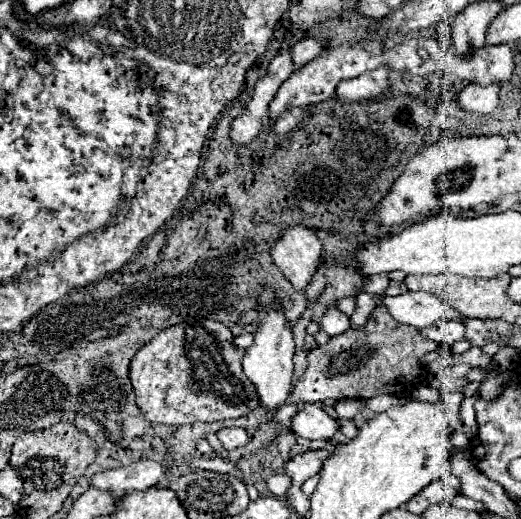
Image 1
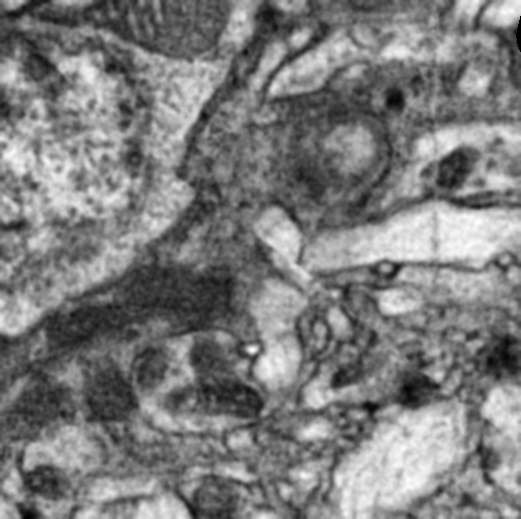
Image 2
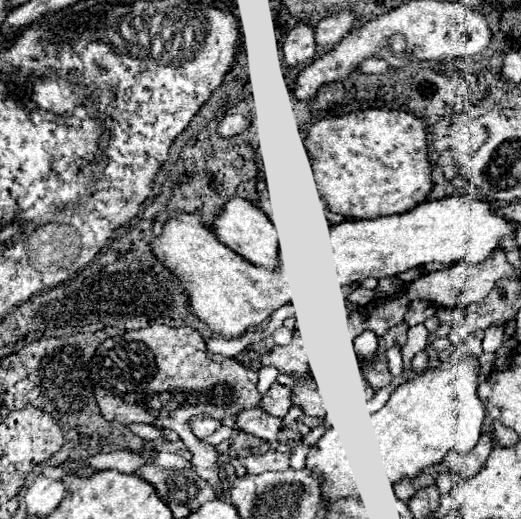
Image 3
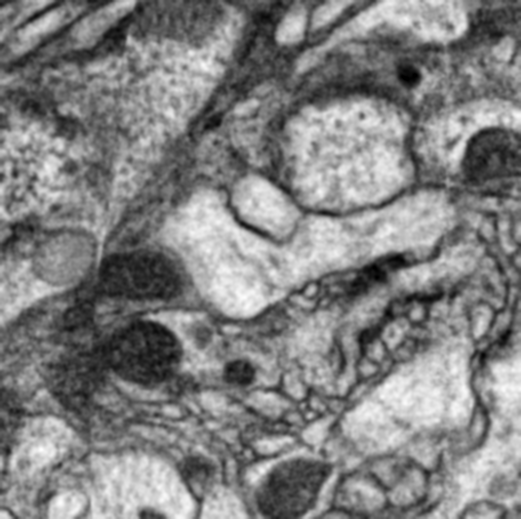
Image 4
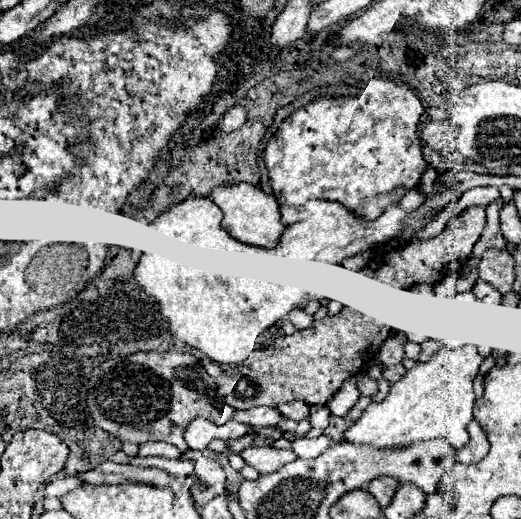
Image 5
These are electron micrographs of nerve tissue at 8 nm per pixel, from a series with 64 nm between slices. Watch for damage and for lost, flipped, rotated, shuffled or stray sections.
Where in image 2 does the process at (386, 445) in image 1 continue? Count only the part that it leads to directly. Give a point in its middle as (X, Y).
(412, 455)

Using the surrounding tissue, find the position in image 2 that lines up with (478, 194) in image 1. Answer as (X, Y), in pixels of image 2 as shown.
(468, 186)

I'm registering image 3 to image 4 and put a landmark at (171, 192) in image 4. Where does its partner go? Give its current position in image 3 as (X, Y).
(150, 211)

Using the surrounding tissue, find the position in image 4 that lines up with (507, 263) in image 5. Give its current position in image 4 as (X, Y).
(500, 281)

